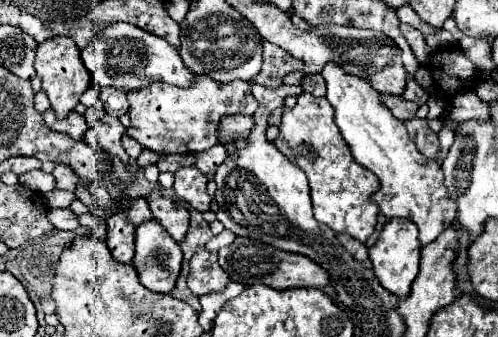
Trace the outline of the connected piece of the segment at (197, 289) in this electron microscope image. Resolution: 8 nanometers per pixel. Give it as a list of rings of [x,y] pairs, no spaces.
[[[198,246],[190,258],[188,288],[196,296],[204,296],[210,292],[222,292],[228,282],[228,274],[218,264],[218,254],[210,252],[206,246]]]

